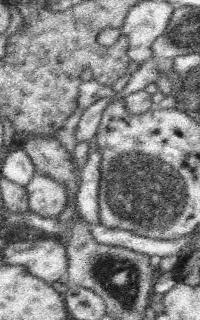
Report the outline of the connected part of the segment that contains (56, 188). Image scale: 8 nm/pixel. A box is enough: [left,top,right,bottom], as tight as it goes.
[26,172,68,217]

